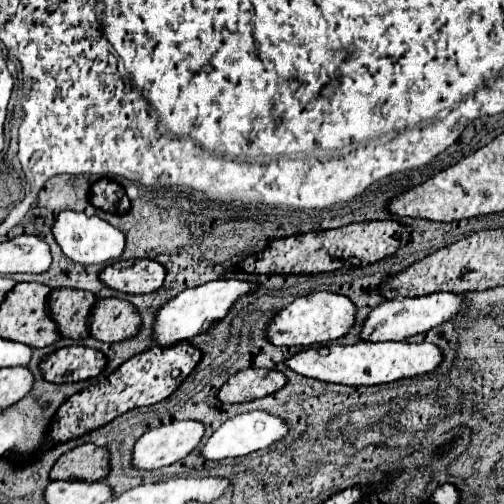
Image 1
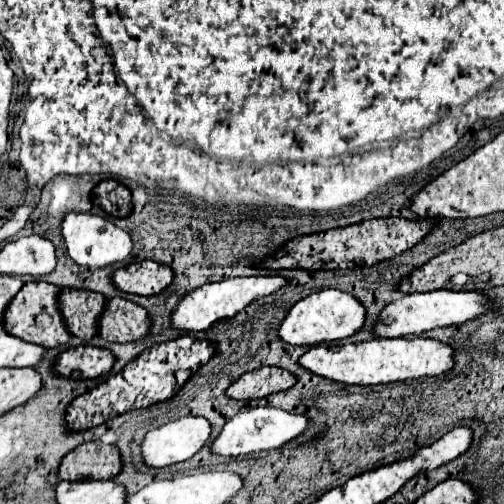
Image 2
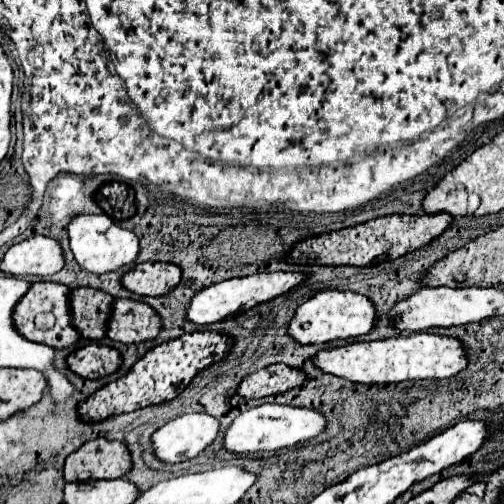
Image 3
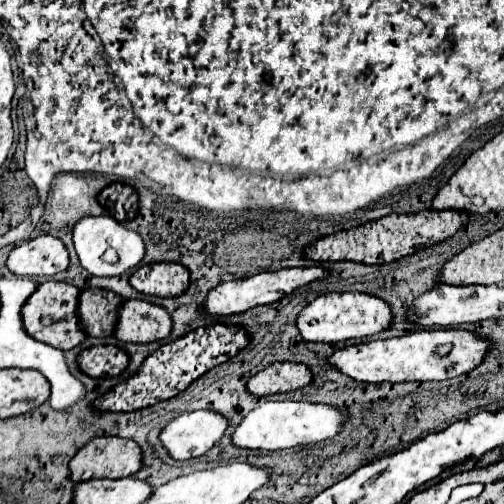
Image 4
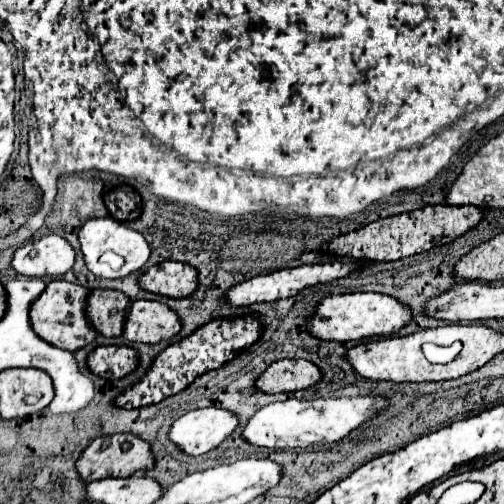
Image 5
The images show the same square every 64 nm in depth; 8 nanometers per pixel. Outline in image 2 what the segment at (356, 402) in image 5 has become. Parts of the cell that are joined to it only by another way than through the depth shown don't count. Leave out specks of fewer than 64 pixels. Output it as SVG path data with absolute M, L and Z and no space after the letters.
M258 406L252 410L244 410L240 414L236 414L232 420L228 420L222 428L222 432L218 434L218 438L212 442L210 452L218 454L218 456L244 456L244 454L252 454L252 452L260 452L260 450L272 450L272 448L280 448L282 444L290 442L292 438L296 438L298 434L302 434L308 428L308 418L302 414L290 414L284 412L280 408L268 408L268 406Z

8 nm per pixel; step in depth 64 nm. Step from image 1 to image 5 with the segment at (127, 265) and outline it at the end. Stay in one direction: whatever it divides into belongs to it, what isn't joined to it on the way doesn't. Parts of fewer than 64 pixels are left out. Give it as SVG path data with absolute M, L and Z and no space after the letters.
M162 262L144 270L138 284L146 292L184 298L196 290L196 270L182 262Z

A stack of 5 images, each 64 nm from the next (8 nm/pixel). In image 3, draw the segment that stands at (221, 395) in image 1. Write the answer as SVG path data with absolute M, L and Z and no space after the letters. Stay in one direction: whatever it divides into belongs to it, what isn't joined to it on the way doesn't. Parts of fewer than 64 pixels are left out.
M274 364L254 374L248 374L236 388L242 398L264 398L292 390L304 382L304 372L288 368L284 364Z

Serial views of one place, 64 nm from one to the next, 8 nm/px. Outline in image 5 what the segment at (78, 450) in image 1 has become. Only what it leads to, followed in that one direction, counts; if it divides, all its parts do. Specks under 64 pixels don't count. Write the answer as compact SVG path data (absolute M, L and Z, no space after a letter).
M112 434L100 436L86 446L86 450L76 460L76 472L84 482L102 480L102 478L126 478L136 472L146 472L154 466L154 458L148 442L140 440L134 434Z

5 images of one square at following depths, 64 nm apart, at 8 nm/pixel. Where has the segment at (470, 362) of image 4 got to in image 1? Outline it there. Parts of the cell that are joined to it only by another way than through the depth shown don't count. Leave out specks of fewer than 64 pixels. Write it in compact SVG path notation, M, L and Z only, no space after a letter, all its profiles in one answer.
M356 342L350 346L324 344L324 346L302 350L294 354L292 358L284 360L284 364L296 374L324 380L324 382L334 382L334 384L346 384L346 386L372 386L372 384L386 384L386 382L396 382L402 378L412 378L418 374L432 372L440 362L442 362L440 348L428 342L420 342L420 344Z

